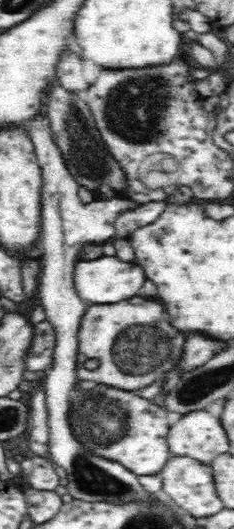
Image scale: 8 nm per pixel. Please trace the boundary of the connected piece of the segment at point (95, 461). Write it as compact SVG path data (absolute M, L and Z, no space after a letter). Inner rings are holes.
M41 109L35 112L27 123L27 130L35 146L35 154L42 171L40 185L40 229L39 244L42 251L41 271L38 277L39 296L46 321L52 327L51 367L45 370L46 404L48 409L49 443L48 453L53 461L66 471L67 492L74 498L88 503L103 502L115 506L130 504L153 504L156 495L145 491L139 477L127 466L95 454L76 437L72 425L73 393L77 389L79 329L87 307L76 295L72 281L74 265L83 256L85 244L103 245L117 239L114 223L119 213L137 207L134 201L115 196L108 199L94 199L84 204L77 196L79 182L67 168L62 150L55 142L51 130L51 118Z

